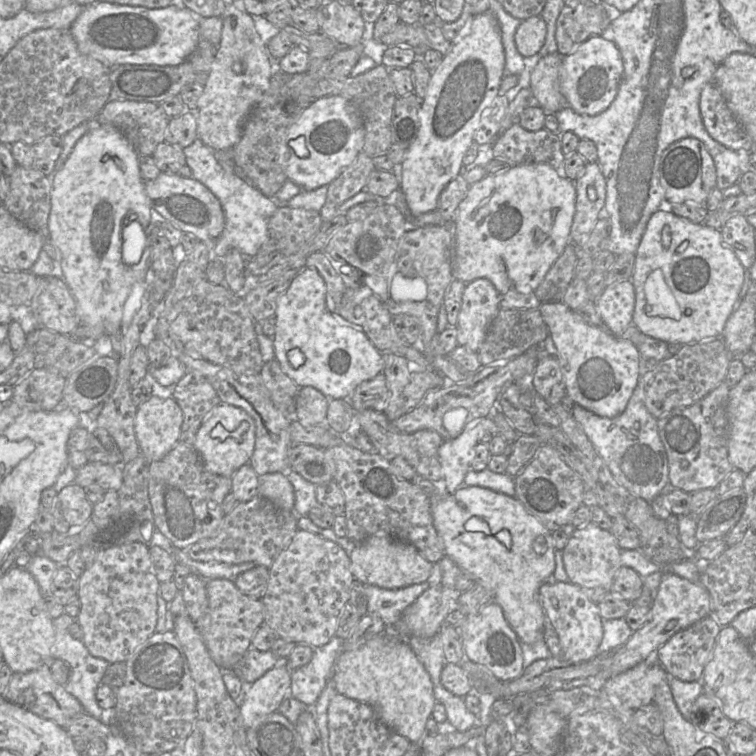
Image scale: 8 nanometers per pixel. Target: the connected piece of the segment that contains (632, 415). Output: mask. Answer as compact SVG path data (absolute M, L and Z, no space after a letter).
M639 376L626 409L619 417L599 417L577 404L572 409L572 415L604 460L614 479L632 495L651 503L658 495L671 489L668 458L659 435L657 419L645 406L643 376Z

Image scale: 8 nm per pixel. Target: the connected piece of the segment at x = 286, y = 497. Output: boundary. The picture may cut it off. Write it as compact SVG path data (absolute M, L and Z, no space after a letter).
M279 472L260 475L258 478L258 494L281 509L294 512L294 488L287 476Z

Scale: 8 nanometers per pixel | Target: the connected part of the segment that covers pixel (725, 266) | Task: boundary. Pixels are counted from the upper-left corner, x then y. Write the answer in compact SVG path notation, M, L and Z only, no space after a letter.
M658 210L648 221L635 253L631 278L636 294L633 324L643 335L666 343L685 345L721 338L728 318L737 307L744 274L745 267L724 244L720 230L705 223L694 224L669 210Z

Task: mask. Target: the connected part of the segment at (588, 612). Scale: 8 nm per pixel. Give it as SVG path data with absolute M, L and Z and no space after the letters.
M557 581L554 584L543 584L539 589L539 601L549 619L552 627L557 633L558 639L564 651L564 660L578 664L590 661L598 654L598 648L603 638L602 617L598 604L591 601L586 592L578 585L569 582Z

